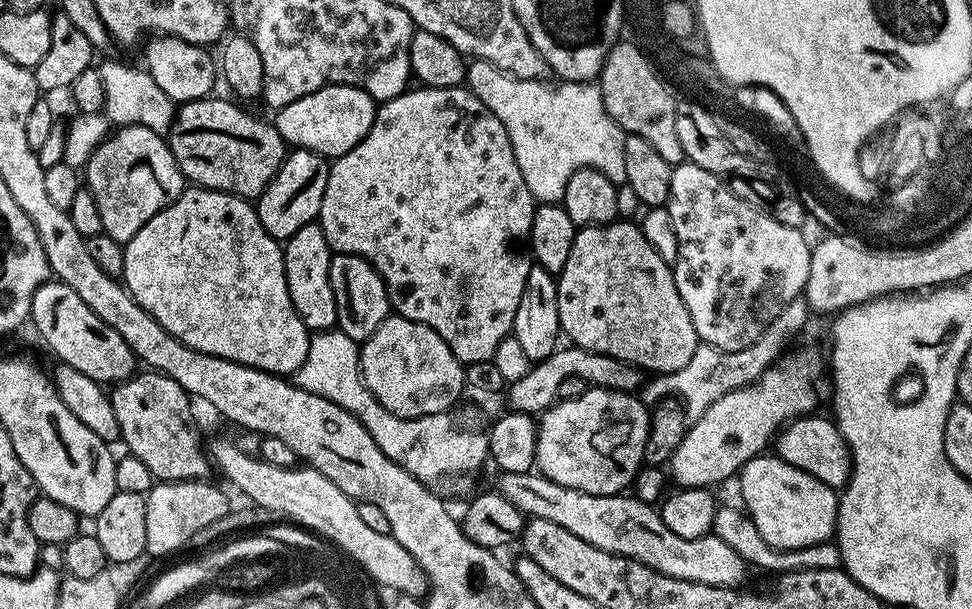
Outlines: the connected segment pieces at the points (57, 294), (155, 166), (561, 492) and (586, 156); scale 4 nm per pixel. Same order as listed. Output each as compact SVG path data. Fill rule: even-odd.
M49 278L34 294L31 327L40 331L42 339L48 343L48 348L57 357L59 363L74 366L86 378L96 380L102 386L115 386L122 380L129 380L137 371L138 361L136 355L126 346L126 338L114 330L114 326L106 326L70 286L61 280Z
M137 124L117 127L96 147L82 169L82 180L94 198L94 206L98 206L103 235L123 245L134 238L154 214L173 204L186 190L184 175L168 149L167 139Z
M536 470L500 472L497 477L495 491L500 492L502 498L513 504L525 518L546 518L546 522L554 522L562 526L562 530L570 530L570 534L582 538L582 542L598 546L598 550L637 560L670 578L719 588L738 588L745 583L743 580L750 572L749 565L723 538L717 534L678 538L678 534L662 522L659 511L653 505L643 504L635 495L599 496L570 490L570 486L558 486L558 482L541 476Z
M473 59L468 64L466 84L506 126L518 170L522 170L526 190L530 190L533 200L541 204L561 203L570 174L583 168L606 174L618 186L624 184L626 162L622 150L626 134L606 114L599 83L566 80L551 88L551 83L520 80L490 62Z

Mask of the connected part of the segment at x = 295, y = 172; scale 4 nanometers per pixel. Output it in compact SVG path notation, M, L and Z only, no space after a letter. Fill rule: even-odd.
M292 148L285 155L282 166L276 171L276 177L269 182L254 204L262 226L275 240L288 240L298 234L302 226L313 223L319 217L322 198L326 194L329 167L325 157L305 148Z

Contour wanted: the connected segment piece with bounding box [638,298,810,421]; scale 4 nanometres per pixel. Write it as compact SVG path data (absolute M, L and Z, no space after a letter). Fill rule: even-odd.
M801 298L790 302L790 306L786 306L786 310L782 310L782 314L778 314L778 318L774 318L774 322L766 326L762 338L746 346L746 350L727 352L709 344L697 343L694 358L690 358L690 362L686 362L682 370L653 375L645 383L638 398L645 406L655 406L659 400L675 398L683 403L684 415L689 421L702 418L706 409L714 406L714 402L718 402L722 394L745 388L747 384L754 383L766 369L772 367L783 353L780 351L783 350L784 343L807 326L808 316L810 317L808 301Z

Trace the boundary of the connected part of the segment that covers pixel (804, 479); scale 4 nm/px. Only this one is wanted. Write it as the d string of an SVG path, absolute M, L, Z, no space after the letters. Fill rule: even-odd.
M761 454L743 464L738 473L739 480L740 496L744 499L743 511L770 547L796 551L826 544L833 539L838 492L826 486L826 482L818 482L814 474L806 474L806 470L798 470L798 466L790 466L790 462L775 454Z

